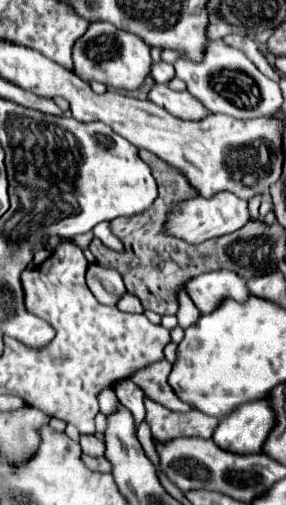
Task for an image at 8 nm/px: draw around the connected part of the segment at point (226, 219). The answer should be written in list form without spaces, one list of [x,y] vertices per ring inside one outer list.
[[[221,191],[221,193],[217,193],[211,199],[193,197],[193,199],[187,199],[187,201],[179,201],[179,205],[169,215],[169,221],[167,221],[165,231],[171,233],[173,237],[185,239],[187,243],[203,243],[207,239],[233,233],[239,227],[243,227],[247,221],[249,221],[247,203],[241,201],[239,197],[235,197],[229,191]]]

